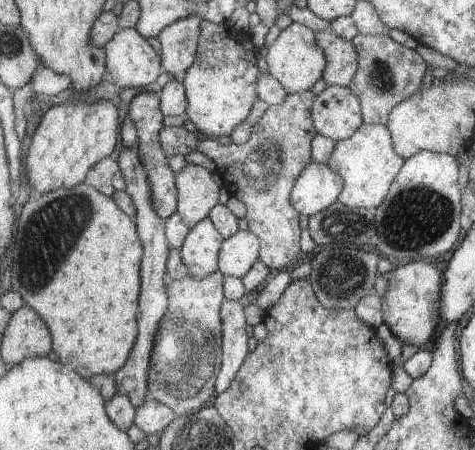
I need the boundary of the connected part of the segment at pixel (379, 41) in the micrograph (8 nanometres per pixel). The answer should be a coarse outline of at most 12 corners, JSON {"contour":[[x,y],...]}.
{"contour":[[359,34],[347,88],[364,124],[386,126],[428,65],[390,36]]}

